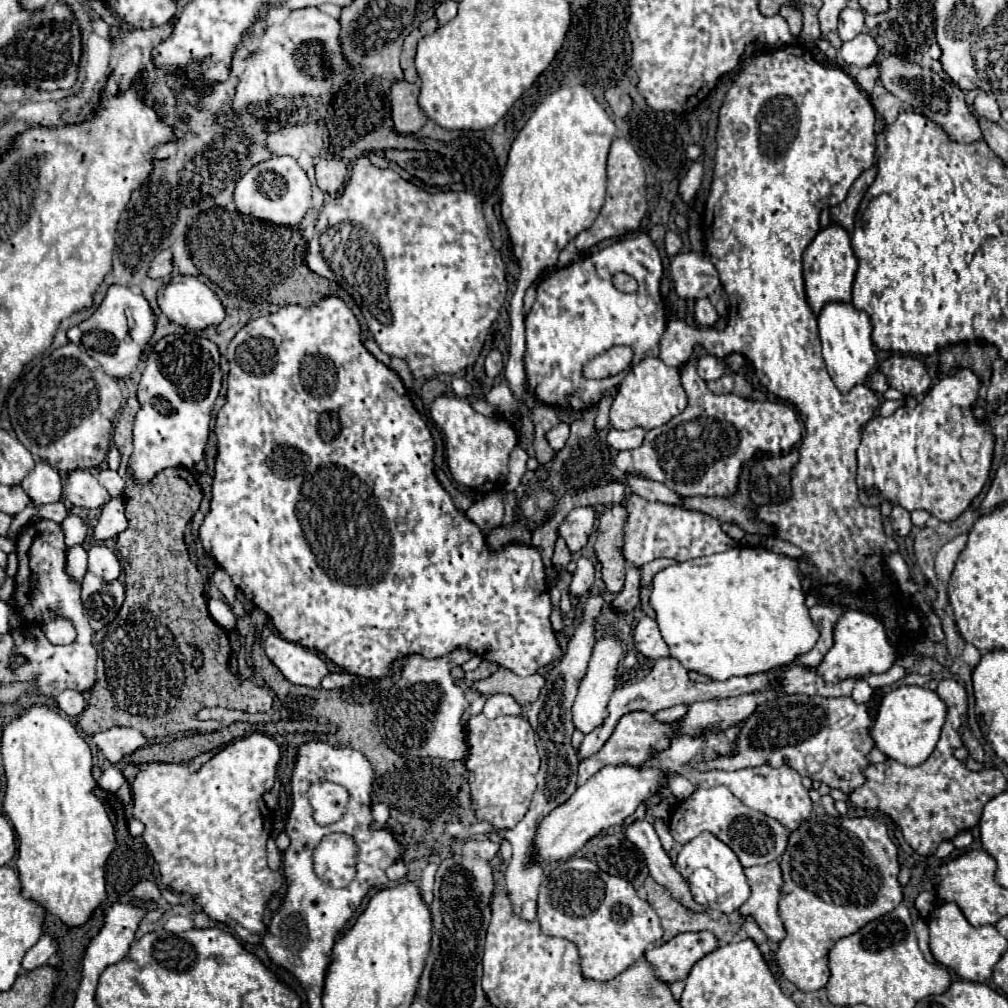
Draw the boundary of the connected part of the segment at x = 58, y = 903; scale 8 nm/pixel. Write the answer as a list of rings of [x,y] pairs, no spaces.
[[[31,706],[25,714],[9,722],[3,730],[1,748],[7,776],[3,810],[19,838],[17,874],[21,894],[27,900],[35,900],[47,914],[57,916],[63,924],[71,928],[83,926],[107,898],[105,862],[117,846],[105,806],[93,794],[97,782],[91,776],[91,748],[67,718],[59,712],[51,712],[47,706]]]

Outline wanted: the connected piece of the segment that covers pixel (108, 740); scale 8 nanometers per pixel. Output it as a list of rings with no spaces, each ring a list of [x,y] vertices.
[[[111,728],[107,732],[95,734],[93,736],[95,746],[101,750],[101,754],[109,760],[109,762],[119,762],[123,756],[133,754],[137,748],[145,746],[149,740],[133,730],[133,728]]]

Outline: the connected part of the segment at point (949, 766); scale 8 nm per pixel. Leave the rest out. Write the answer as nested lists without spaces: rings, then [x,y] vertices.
[[[941,680],[937,694],[947,706],[947,720],[933,754],[915,768],[907,768],[895,760],[869,764],[863,772],[863,786],[855,788],[849,794],[849,804],[853,808],[877,810],[887,814],[899,826],[905,842],[921,856],[933,856],[943,840],[951,840],[961,830],[973,828],[981,818],[983,806],[993,796],[1007,790],[1007,780],[1001,770],[971,772],[953,756],[953,750],[963,746],[957,728],[967,714],[965,688],[955,680]]]

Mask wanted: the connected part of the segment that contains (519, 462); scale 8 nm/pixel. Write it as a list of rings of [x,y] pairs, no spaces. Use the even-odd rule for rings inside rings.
[[[515,446],[515,450],[511,452],[511,460],[509,460],[509,478],[507,478],[507,486],[505,486],[507,492],[515,490],[521,484],[521,478],[527,472],[527,468],[525,468],[527,458],[529,458],[527,452],[521,446]]]

